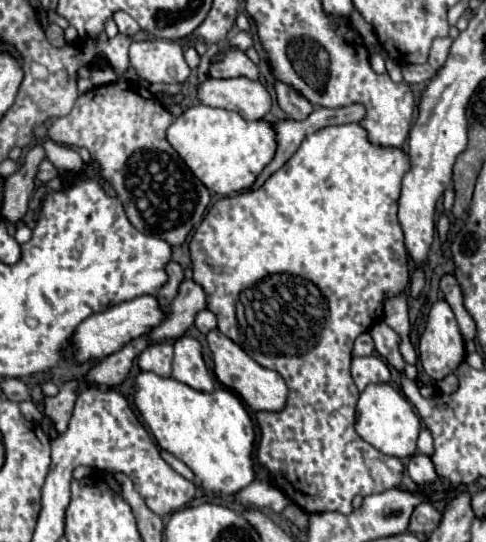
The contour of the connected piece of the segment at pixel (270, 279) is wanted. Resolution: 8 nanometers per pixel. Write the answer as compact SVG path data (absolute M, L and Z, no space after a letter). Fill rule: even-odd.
M347 123L347 125L331 125L323 127L317 133L311 133L303 139L301 147L295 151L295 155L279 169L275 171L257 191L245 191L239 195L223 197L219 199L209 211L207 219L197 227L189 249L191 249L191 261L193 261L193 279L205 289L209 311L217 315L219 331L225 333L233 343L237 343L243 351L247 351L259 365L273 369L281 373L285 383L289 385L289 397L287 405L281 411L261 411L257 413L257 425L261 429L261 441L257 447L257 461L269 471L271 483L275 483L277 489L285 493L293 503L297 503L307 513L325 513L325 511L337 511L337 513L351 513L351 499L355 495L371 495L381 493L385 489L397 487L403 479L403 463L397 457L385 455L377 451L373 445L363 441L353 425L355 425L355 403L359 399L359 391L353 383L353 377L349 373L351 365L351 351L353 341L363 331L371 329L373 323L383 321L383 305L385 299L391 297L391 269L399 269L405 259L405 245L403 245L403 231L397 223L397 201L401 193L401 181L405 171L409 171L409 155L399 147L381 147L373 145L367 139L367 131L359 123Z

